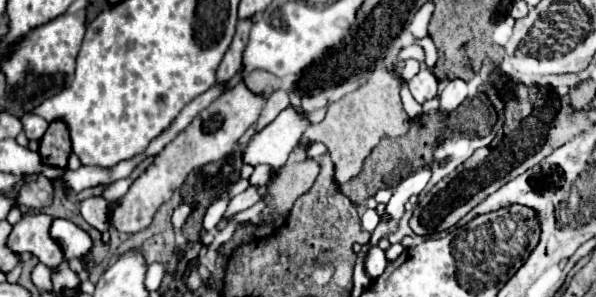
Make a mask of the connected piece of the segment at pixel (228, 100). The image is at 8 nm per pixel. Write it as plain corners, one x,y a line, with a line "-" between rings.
238,82
234,88
226,90
216,102
204,108
188,124
188,128
182,130
158,156
154,156
154,162
132,182
130,190
112,206
110,224
126,234
144,230
152,222
152,216
158,212
158,208
172,196
172,190
182,188
188,174
210,162
222,160
236,148
236,142
244,136
244,132
256,124
260,112
262,96
250,92
244,82

